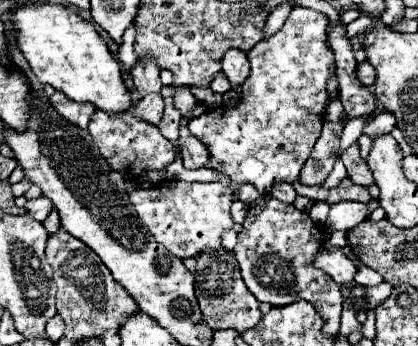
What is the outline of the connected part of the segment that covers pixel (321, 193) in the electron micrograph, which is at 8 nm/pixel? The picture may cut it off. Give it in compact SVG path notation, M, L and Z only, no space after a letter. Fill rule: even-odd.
M296 182L296 184L292 184L294 186L294 190L300 194L300 196L306 196L306 198L310 198L310 200L328 200L330 198L330 190L326 190L326 188L322 188L322 186L304 186L304 184L300 184L300 182Z

